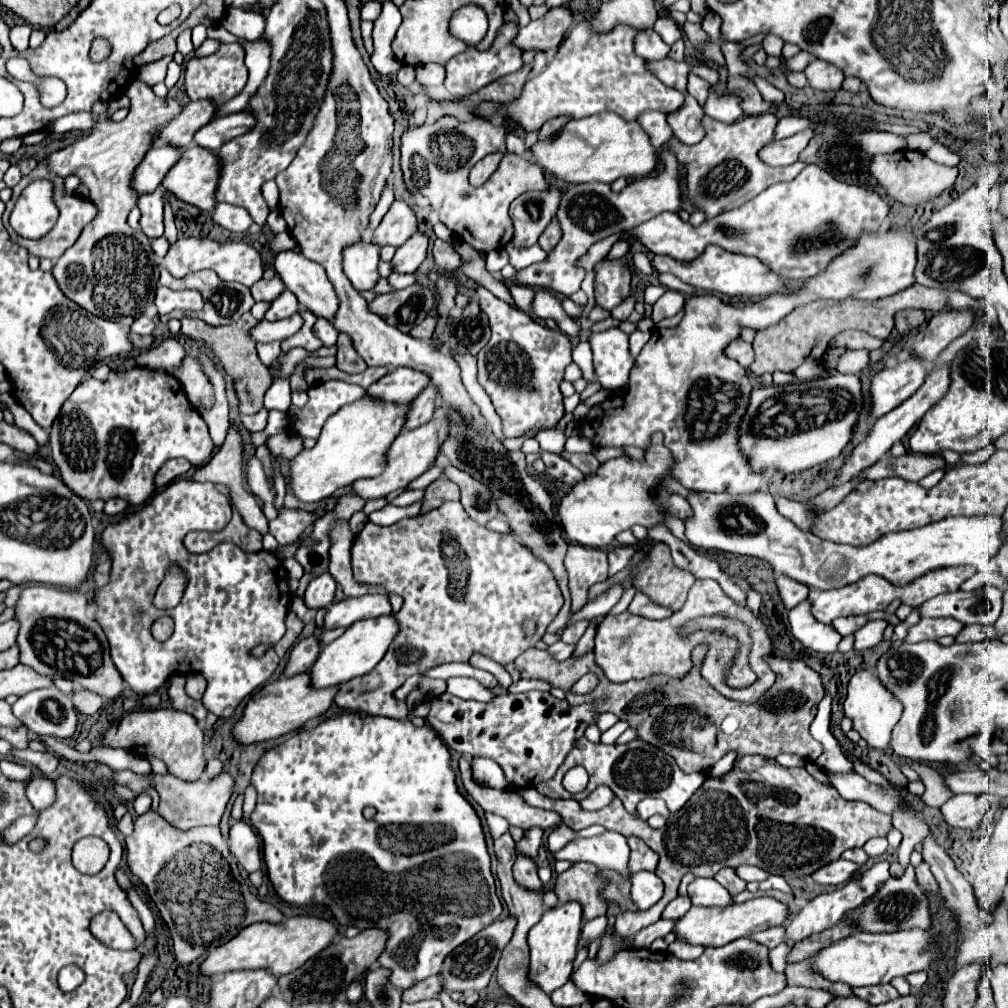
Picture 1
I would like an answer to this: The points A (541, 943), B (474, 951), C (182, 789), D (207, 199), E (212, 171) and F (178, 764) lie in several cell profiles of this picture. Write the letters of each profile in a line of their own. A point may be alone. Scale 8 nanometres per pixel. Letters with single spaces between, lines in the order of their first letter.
A
B
C
D E
F

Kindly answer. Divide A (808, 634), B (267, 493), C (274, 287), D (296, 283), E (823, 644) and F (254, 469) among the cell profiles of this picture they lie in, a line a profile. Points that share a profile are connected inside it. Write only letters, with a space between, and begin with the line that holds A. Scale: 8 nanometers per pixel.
A E
B F
C
D

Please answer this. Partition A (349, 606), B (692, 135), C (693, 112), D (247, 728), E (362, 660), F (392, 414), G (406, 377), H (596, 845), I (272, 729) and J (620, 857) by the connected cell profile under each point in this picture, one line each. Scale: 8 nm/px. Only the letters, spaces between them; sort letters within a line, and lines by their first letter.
A
B C
D I
E
F
G
H J

